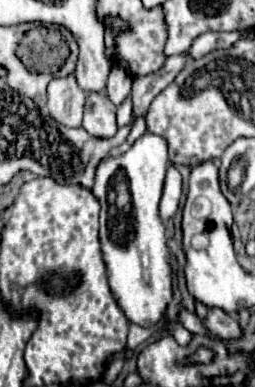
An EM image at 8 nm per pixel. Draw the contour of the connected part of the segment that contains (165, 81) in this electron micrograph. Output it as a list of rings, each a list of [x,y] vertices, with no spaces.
[[[185,54],[181,56],[171,56],[165,60],[161,70],[147,74],[145,78],[135,78],[132,83],[131,98],[133,102],[133,120],[137,116],[145,116],[153,98],[165,90],[175,76],[183,70],[185,66]]]

